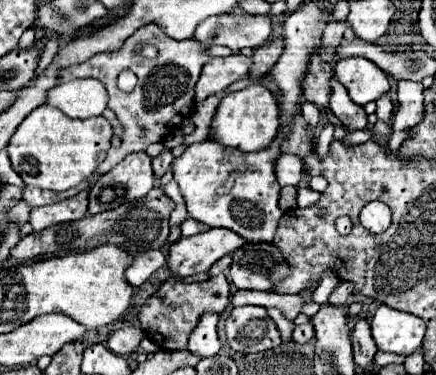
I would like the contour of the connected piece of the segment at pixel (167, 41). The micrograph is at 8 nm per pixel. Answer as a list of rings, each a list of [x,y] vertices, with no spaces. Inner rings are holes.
[[[146,25],[142,27],[140,31],[136,31],[120,51],[114,51],[114,53],[98,53],[94,55],[92,59],[88,59],[86,63],[82,65],[74,65],[70,69],[64,69],[62,71],[62,77],[60,81],[66,81],[66,79],[98,79],[100,83],[104,83],[106,91],[108,91],[108,109],[112,109],[124,129],[124,135],[122,135],[122,145],[118,149],[112,149],[108,153],[108,157],[100,163],[98,171],[88,177],[88,181],[80,183],[80,187],[74,187],[74,189],[68,189],[64,193],[54,193],[54,191],[44,191],[44,189],[38,189],[38,187],[24,187],[24,201],[28,201],[30,207],[38,207],[38,205],[46,205],[46,203],[56,203],[56,201],[64,201],[66,197],[72,197],[84,189],[90,187],[92,181],[96,181],[100,175],[108,173],[124,155],[128,153],[136,153],[136,151],[144,151],[148,149],[148,145],[152,143],[158,143],[158,141],[164,141],[164,137],[178,129],[182,119],[186,119],[192,109],[194,109],[194,85],[198,81],[198,75],[200,75],[200,69],[202,65],[212,59],[208,53],[202,51],[204,45],[194,41],[194,39],[186,39],[186,41],[176,41],[176,39],[170,39],[168,35],[162,33],[160,27],[152,27],[152,25]],[[140,45],[154,45],[158,49],[158,57],[156,59],[146,59],[138,53],[138,47]],[[124,69],[132,69],[134,75],[138,77],[138,83],[134,87],[132,93],[124,93],[116,87],[116,77],[124,71]]]

